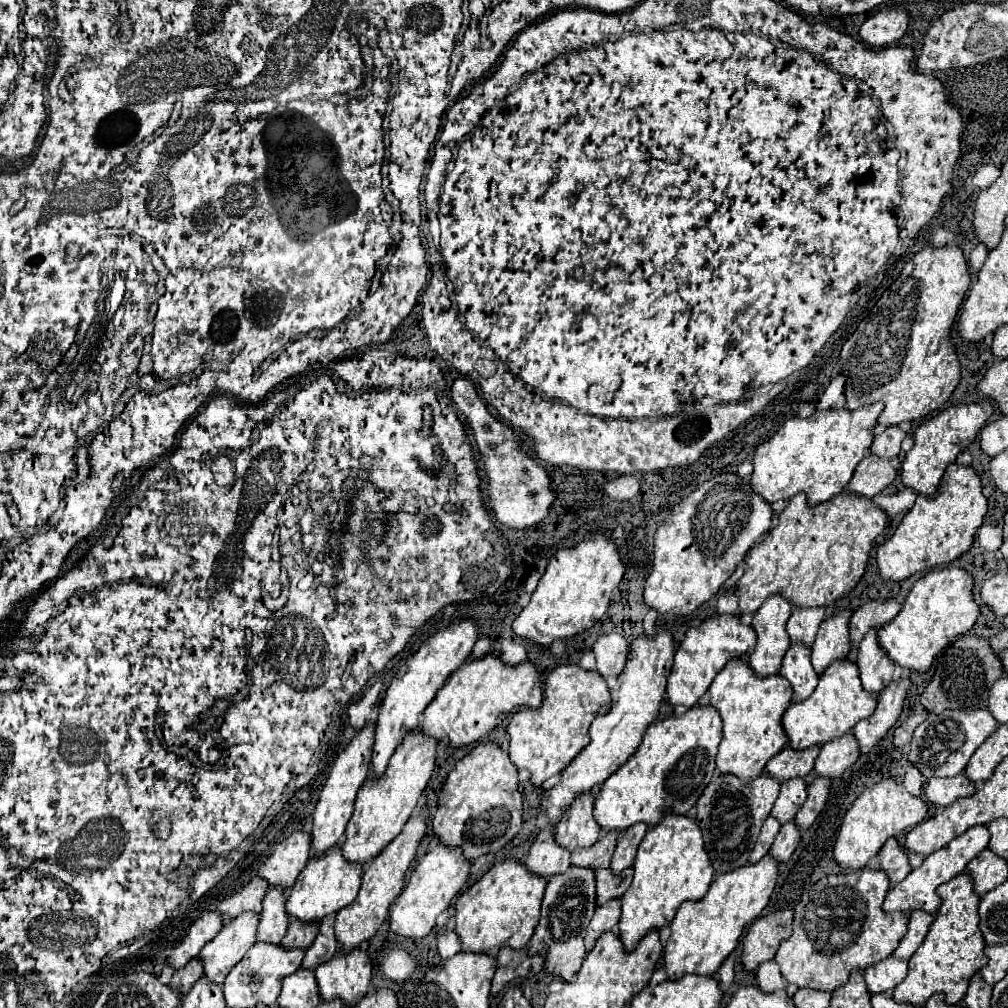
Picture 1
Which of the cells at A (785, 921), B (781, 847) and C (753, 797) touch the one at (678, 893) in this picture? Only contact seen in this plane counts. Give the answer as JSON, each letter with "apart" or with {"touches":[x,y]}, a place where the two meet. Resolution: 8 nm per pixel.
{"A":"apart","B":"apart","C":{"touches":[705,845]}}

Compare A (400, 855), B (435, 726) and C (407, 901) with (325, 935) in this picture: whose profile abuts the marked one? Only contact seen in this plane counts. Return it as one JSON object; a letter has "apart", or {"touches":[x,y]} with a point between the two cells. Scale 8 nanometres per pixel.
{"A":{"touches":[335,932]},"B":"apart","C":"apart"}

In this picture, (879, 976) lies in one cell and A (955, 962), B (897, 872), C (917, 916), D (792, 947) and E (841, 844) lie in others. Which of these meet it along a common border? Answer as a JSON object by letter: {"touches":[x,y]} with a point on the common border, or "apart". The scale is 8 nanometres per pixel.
{"A":{"touches":[903,978]},"B":"apart","C":{"touches":[900,957]},"D":{"touches":[877,962]},"E":"apart"}

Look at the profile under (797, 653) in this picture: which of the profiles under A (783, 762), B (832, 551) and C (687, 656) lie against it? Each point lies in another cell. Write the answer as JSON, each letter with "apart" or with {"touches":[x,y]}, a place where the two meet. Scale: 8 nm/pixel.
{"A":"apart","B":"apart","C":"apart"}

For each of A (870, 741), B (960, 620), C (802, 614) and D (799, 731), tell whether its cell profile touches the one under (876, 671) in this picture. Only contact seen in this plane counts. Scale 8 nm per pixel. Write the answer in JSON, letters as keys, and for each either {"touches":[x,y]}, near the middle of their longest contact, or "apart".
{"A":{"touches":[884,688]},"B":{"touches":[883,648]},"C":"apart","D":{"touches":[861,682]}}

